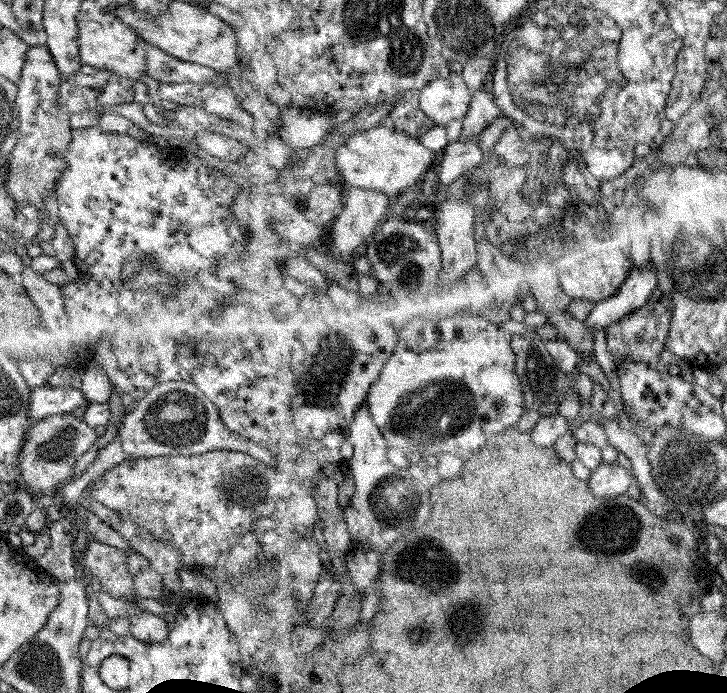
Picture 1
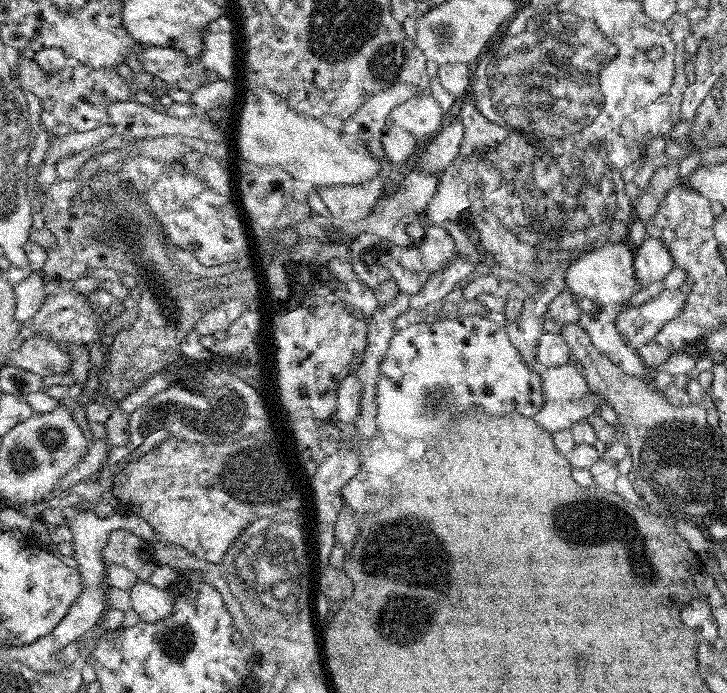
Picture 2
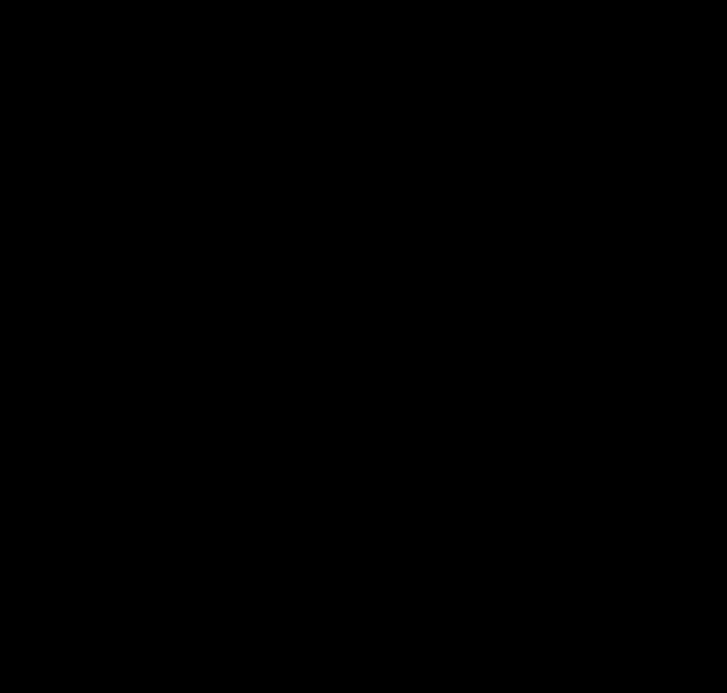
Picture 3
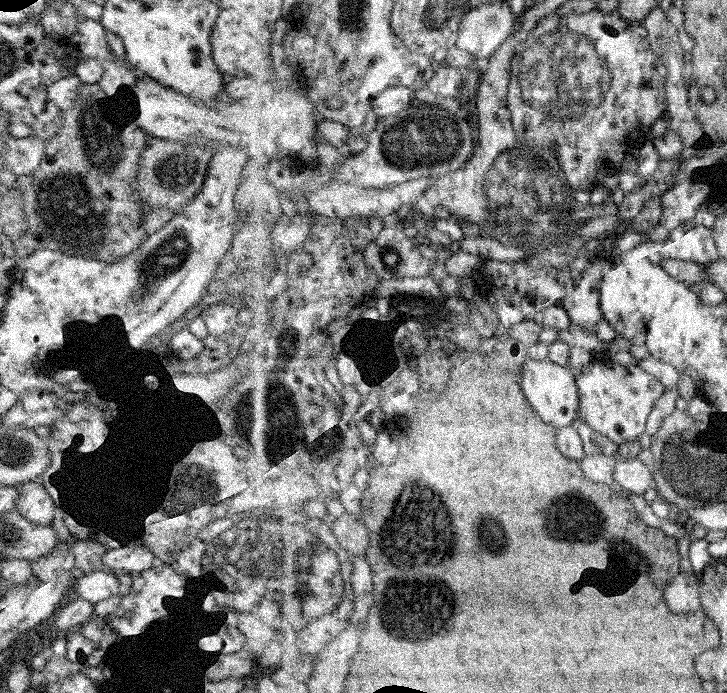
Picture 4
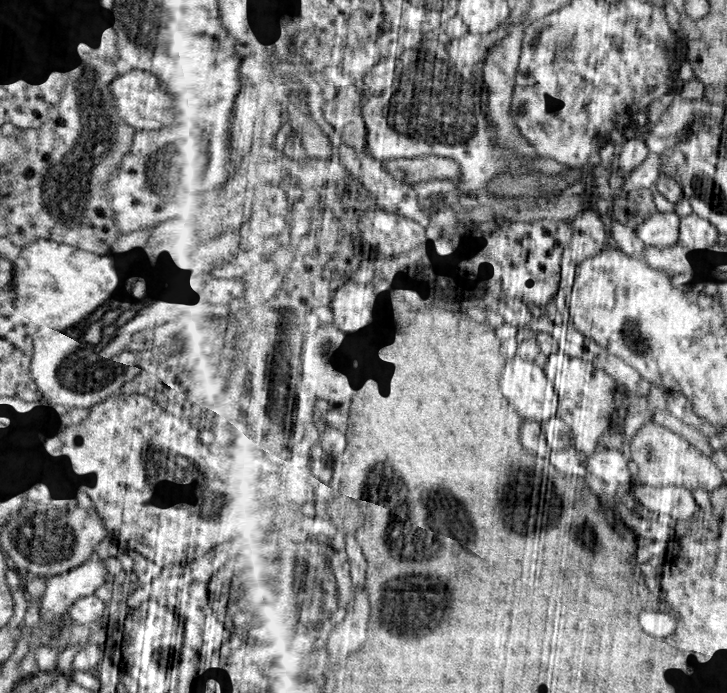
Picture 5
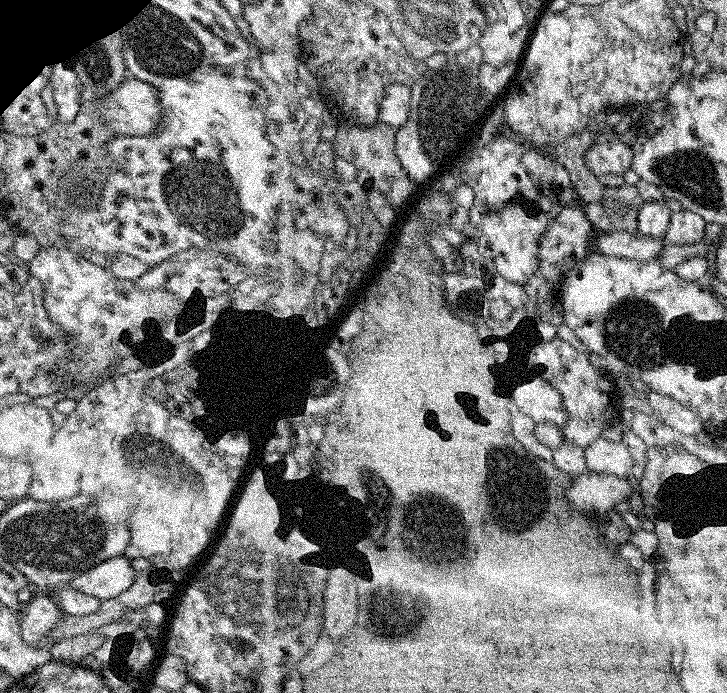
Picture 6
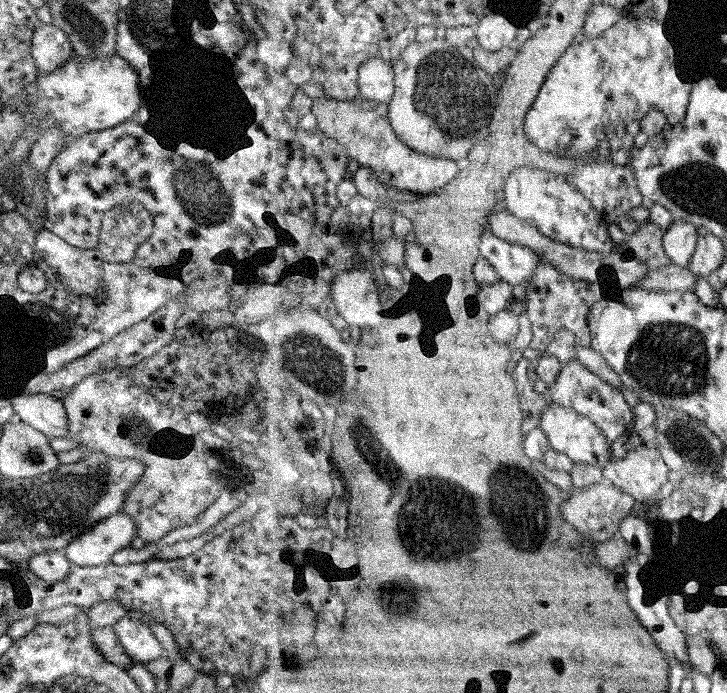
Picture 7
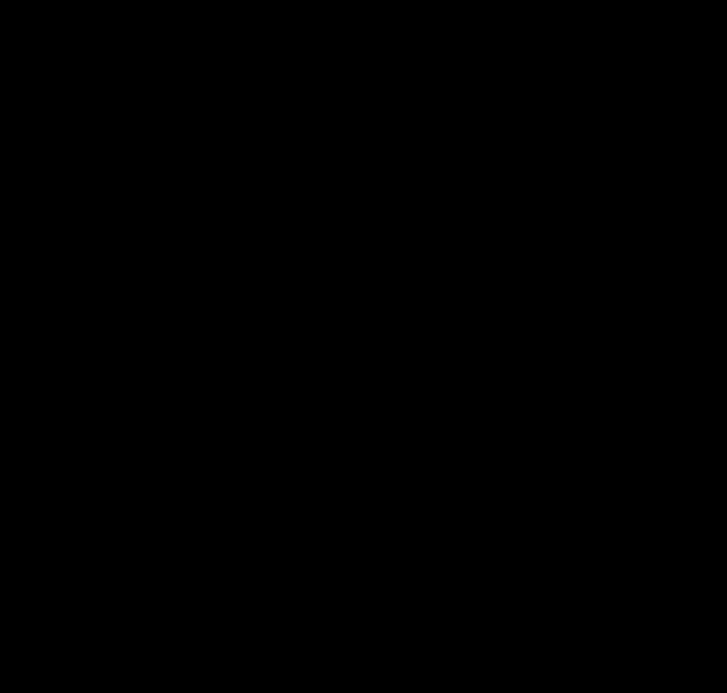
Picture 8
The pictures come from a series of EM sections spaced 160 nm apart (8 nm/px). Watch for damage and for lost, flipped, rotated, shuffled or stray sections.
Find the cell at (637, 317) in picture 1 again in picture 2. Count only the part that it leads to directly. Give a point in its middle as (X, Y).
(640, 325)

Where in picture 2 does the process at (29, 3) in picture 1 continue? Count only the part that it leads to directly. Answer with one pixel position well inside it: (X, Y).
(26, 20)

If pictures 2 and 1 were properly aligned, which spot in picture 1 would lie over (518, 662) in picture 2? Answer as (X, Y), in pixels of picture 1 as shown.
(532, 668)

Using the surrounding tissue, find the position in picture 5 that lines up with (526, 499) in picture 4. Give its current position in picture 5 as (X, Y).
(496, 490)

